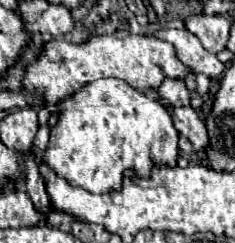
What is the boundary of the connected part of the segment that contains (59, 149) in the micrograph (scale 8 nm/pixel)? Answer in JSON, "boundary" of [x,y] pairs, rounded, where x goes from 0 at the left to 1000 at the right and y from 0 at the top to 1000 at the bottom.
{"boundary":[[[519,325],[391,333],[298,407],[204,432],[204,449],[255,481],[221,523],[187,663],[315,770],[451,794],[511,778],[528,695],[570,695],[587,728],[630,728],[664,671],[749,679],[757,539],[732,514],[723,465],[664,399],[579,374]]]}

